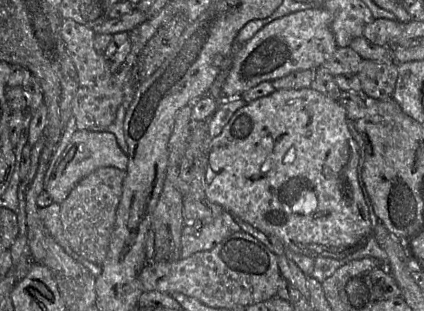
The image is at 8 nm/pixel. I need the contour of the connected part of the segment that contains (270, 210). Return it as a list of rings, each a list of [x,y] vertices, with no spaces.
[[[311,87],[275,90],[270,95],[251,101],[238,109],[224,126],[222,132],[209,142],[205,194],[210,202],[220,205],[236,219],[249,223],[267,237],[275,236],[280,239],[286,250],[308,256],[314,260],[317,257],[345,259],[361,249],[373,236],[369,208],[358,181],[359,159],[358,145],[348,128],[346,110],[337,100],[333,100]]]

